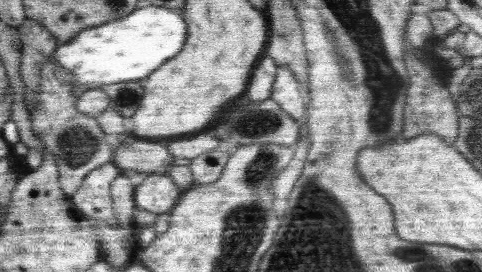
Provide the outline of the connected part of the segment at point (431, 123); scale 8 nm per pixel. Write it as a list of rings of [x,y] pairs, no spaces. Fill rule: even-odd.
[[[455,31],[441,39],[431,38],[419,53],[415,49],[405,53],[409,76],[409,95],[405,101],[405,115],[403,115],[405,129],[403,129],[403,135],[399,135],[397,139],[411,139],[411,137],[431,133],[441,136],[448,144],[454,145],[459,133],[459,119],[457,107],[446,84],[446,78],[451,75],[451,69],[442,65],[442,61],[436,57],[433,50],[437,48],[437,45],[445,45],[445,48],[459,50],[465,36],[466,33]]]

